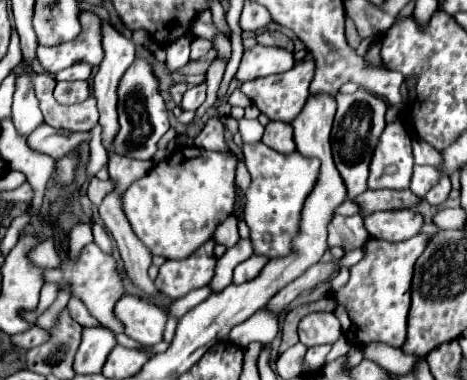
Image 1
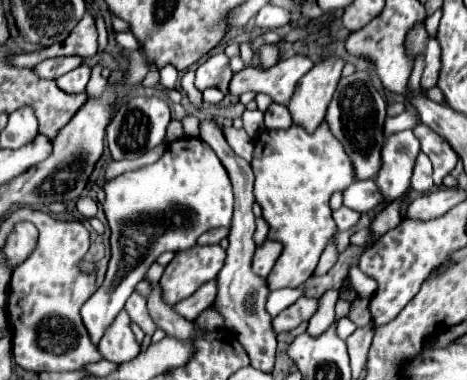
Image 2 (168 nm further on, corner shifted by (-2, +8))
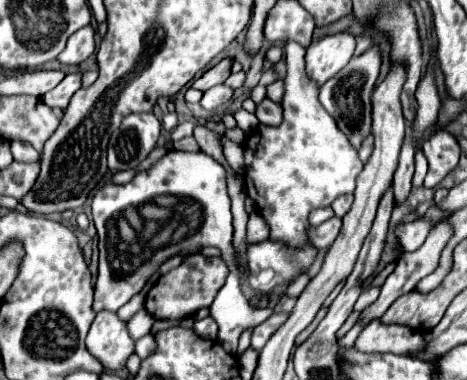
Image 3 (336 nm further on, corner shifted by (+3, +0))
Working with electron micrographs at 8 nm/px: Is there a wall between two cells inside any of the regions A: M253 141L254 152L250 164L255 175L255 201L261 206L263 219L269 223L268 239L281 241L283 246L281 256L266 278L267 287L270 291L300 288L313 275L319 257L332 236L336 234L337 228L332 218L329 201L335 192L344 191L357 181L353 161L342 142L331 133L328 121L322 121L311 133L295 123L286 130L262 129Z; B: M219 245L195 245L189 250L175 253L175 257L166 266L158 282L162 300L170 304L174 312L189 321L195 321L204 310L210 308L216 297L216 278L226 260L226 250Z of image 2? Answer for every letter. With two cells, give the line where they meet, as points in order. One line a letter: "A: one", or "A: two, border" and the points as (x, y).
A: one
B: two, border (215, 281), (203, 283), (185, 299), (177, 302), (172, 307)

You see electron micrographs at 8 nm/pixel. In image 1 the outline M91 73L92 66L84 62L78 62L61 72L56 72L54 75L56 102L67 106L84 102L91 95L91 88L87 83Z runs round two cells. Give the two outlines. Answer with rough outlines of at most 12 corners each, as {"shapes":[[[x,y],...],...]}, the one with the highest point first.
{"shapes":[[[84,62],[56,72],[55,81],[87,81],[92,66]],[[56,81],[58,104],[74,105],[91,95],[87,81]]]}

